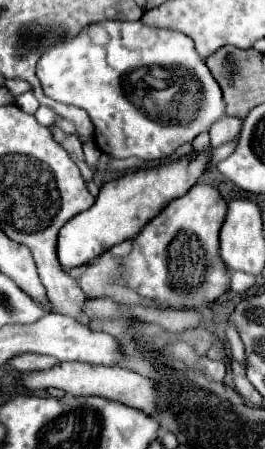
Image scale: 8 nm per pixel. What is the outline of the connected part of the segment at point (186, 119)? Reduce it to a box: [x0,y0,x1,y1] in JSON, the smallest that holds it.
[37,20,225,162]

